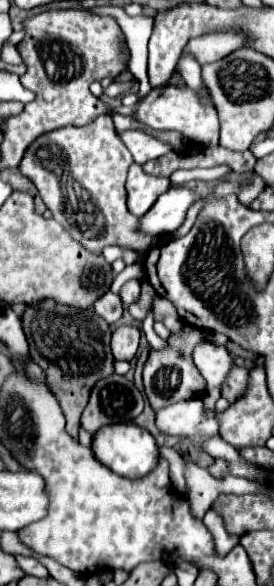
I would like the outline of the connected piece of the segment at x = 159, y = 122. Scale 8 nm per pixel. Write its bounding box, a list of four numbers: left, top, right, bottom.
[131,85,219,149]

